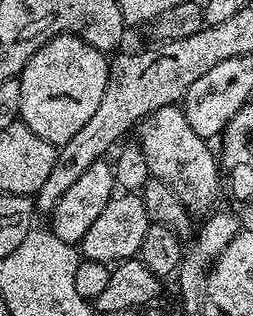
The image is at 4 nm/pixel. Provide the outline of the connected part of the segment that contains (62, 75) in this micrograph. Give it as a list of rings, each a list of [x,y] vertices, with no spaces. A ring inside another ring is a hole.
[[[73,34],[54,36],[46,44],[42,44],[42,48],[34,52],[34,56],[30,56],[23,72],[18,75],[22,88],[19,121],[26,123],[30,132],[38,132],[42,140],[51,142],[57,148],[63,146],[70,140],[70,136],[74,136],[74,132],[82,129],[82,124],[86,124],[86,120],[90,120],[90,116],[94,116],[95,110],[98,109],[102,92],[106,92],[109,65],[105,51],[86,44],[86,40]]]

